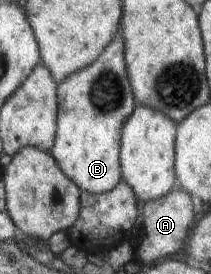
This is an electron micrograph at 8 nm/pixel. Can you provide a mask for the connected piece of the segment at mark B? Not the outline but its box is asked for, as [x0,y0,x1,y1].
[49,25,135,194]

